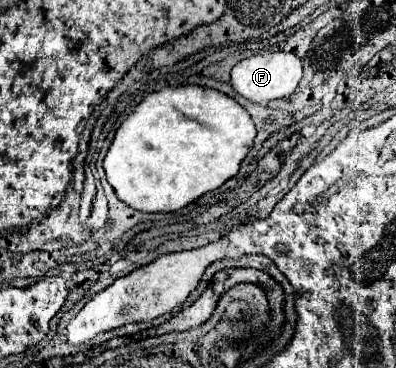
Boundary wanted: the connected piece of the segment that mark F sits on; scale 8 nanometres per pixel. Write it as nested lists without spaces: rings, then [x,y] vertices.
[[[276,51],[276,53],[258,53],[254,57],[242,59],[240,63],[234,65],[232,69],[232,87],[238,95],[242,95],[248,101],[266,105],[274,99],[282,99],[294,93],[296,85],[302,79],[302,59],[298,59],[294,53],[284,53],[284,51]]]

